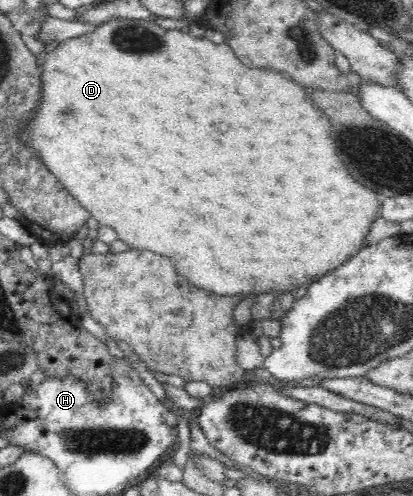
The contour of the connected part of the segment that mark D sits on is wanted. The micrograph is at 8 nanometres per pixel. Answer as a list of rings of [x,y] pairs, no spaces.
[[[113,19],[109,22],[95,25],[95,28],[87,32],[87,34],[79,34],[79,36],[75,36],[75,38],[70,38],[59,43],[53,51],[46,55],[46,62],[41,66],[39,82],[38,109],[34,111],[31,119],[27,120],[27,122],[21,122],[21,128],[19,128],[21,145],[25,145],[31,153],[35,153],[35,155],[39,157],[39,161],[43,161],[43,165],[51,171],[54,177],[59,179],[59,183],[79,201],[79,204],[83,205],[83,207],[89,211],[90,216],[98,220],[99,224],[111,226],[119,236],[119,239],[126,242],[130,247],[141,251],[153,250],[155,254],[169,256],[169,258],[173,260],[173,264],[177,266],[179,274],[181,274],[183,278],[187,278],[196,288],[208,290],[211,293],[216,293],[218,296],[223,297],[234,296],[235,294],[244,294],[244,296],[247,297],[251,292],[253,292],[253,294],[258,294],[259,292],[267,292],[267,290],[275,290],[279,293],[290,293],[291,286],[299,287],[304,282],[309,282],[311,278],[313,281],[316,281],[324,274],[341,266],[341,264],[349,260],[352,256],[355,256],[355,254],[360,251],[359,248],[363,248],[363,238],[365,238],[365,234],[369,232],[371,222],[373,222],[377,216],[381,215],[379,210],[381,198],[377,197],[378,194],[373,192],[373,190],[365,186],[359,186],[359,184],[347,174],[347,168],[345,168],[345,166],[341,164],[341,160],[337,158],[333,136],[329,134],[329,118],[313,105],[313,101],[307,97],[307,93],[301,89],[301,85],[297,81],[291,79],[287,73],[277,73],[277,71],[271,72],[271,70],[263,70],[263,68],[247,68],[247,66],[235,56],[235,53],[233,53],[227,42],[215,44],[206,38],[192,37],[186,30],[163,29],[153,20]]]

